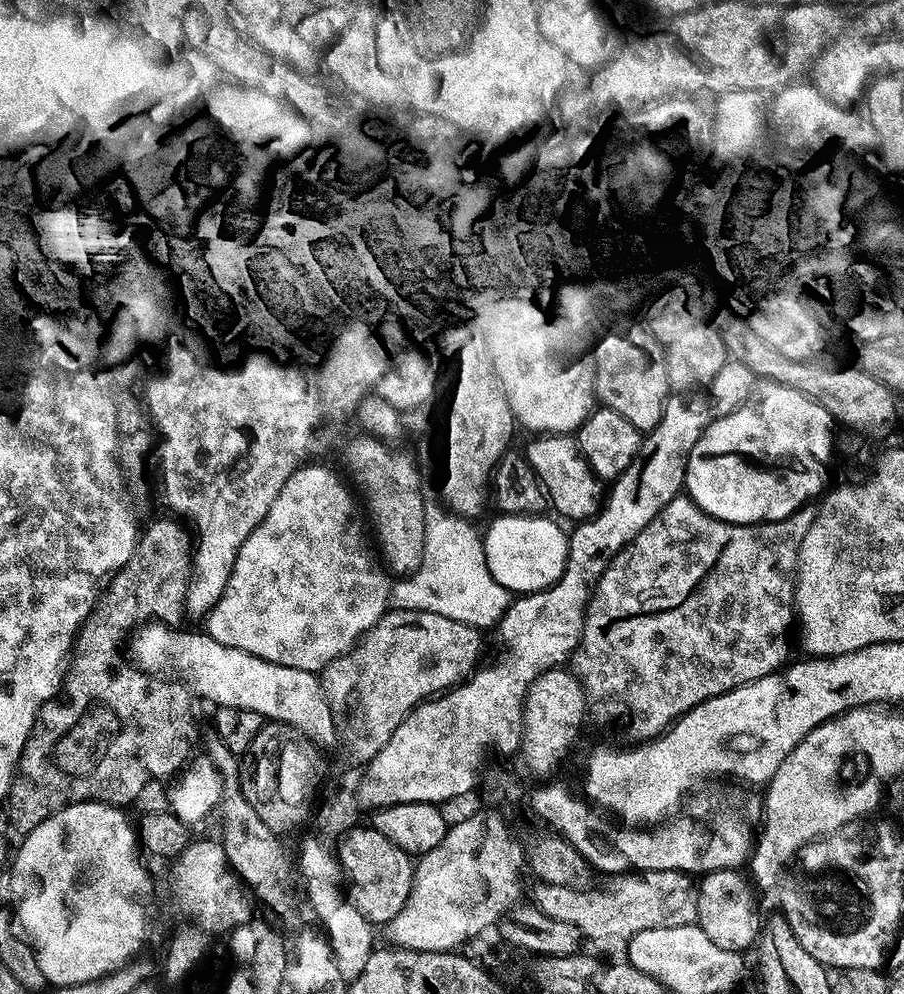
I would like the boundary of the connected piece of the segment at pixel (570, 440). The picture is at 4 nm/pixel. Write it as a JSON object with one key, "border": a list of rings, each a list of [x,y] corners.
{"border":[[[541,436],[533,439],[533,444],[526,451],[526,459],[533,471],[536,472],[536,479],[547,496],[547,503],[552,508],[556,507],[557,517],[565,516],[571,522],[583,522],[592,519],[602,507],[602,501],[606,496],[606,488],[596,472],[588,465],[586,457],[580,449],[579,442],[572,436]]]}

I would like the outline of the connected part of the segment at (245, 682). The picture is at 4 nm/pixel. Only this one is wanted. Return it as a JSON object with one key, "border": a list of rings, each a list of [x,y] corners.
{"border":[[[156,626],[141,627],[131,637],[131,659],[140,671],[160,674],[165,668],[166,671],[173,672],[168,673],[173,677],[189,685],[196,684],[195,695],[199,699],[201,696],[202,699],[209,700],[212,706],[254,710],[254,714],[263,716],[265,721],[285,724],[292,728],[293,733],[301,737],[309,736],[304,738],[316,746],[337,743],[336,723],[324,696],[321,677],[317,673],[307,672],[304,668],[271,664],[268,660],[251,656],[249,652],[227,648],[207,634],[195,636],[192,632],[164,633],[152,627]]]}

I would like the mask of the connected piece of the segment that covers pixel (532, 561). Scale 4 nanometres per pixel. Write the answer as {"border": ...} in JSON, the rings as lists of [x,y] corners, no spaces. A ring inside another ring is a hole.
{"border":[[[497,515],[497,520],[484,532],[485,556],[488,559],[490,574],[511,594],[531,594],[553,588],[564,576],[568,565],[569,533],[563,532],[555,519],[546,520],[543,515]]]}

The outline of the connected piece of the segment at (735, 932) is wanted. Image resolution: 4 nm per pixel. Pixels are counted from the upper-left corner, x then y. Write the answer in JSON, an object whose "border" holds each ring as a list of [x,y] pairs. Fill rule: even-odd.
{"border":[[[740,870],[710,872],[699,881],[698,887],[698,926],[706,936],[720,949],[728,952],[743,953],[751,944],[753,947],[758,938],[755,896],[757,893],[749,877]]]}

